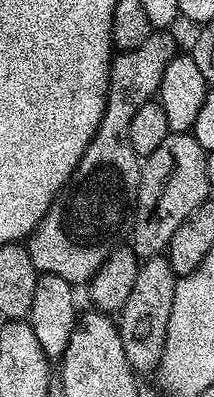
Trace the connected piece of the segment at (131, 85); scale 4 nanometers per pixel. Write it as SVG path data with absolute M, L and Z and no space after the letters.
M155 31L141 47L116 52L111 58L109 87L101 123L85 147L73 175L55 197L39 226L26 238L25 248L36 270L48 277L60 277L72 287L90 282L105 259L116 248L119 232L124 232L139 194L141 159L129 140L129 126L138 109L158 94L165 67L177 55L170 32Z

